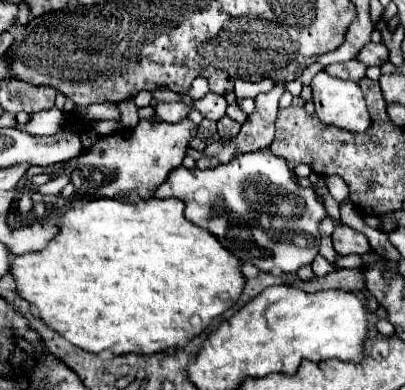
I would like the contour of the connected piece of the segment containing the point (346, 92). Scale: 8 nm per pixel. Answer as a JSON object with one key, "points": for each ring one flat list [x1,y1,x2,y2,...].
{"points":[[321,71,311,81,317,117,351,133,365,133,371,127,371,115,365,105,359,83,343,81]]}

